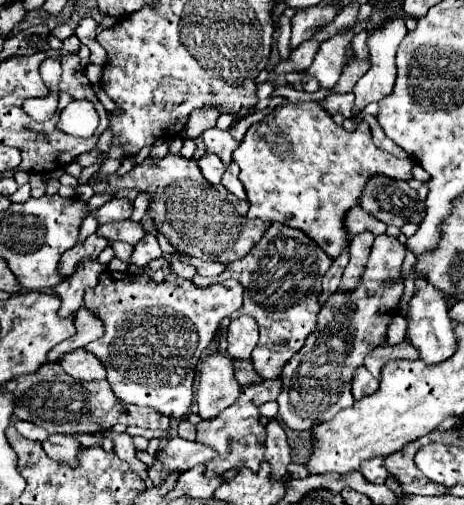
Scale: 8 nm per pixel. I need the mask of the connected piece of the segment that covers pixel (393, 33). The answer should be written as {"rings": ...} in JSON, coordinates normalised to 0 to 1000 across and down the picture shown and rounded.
{"rings":[[[845,38],[845,42],[828,46],[823,57],[802,61],[802,69],[793,77],[802,133],[784,152],[772,156],[772,164],[763,172],[763,188],[767,188],[763,232],[772,232],[793,204],[819,200],[845,184],[849,156],[853,156],[849,113],[853,113],[858,89],[875,65],[879,61],[871,50],[871,38]]]}

